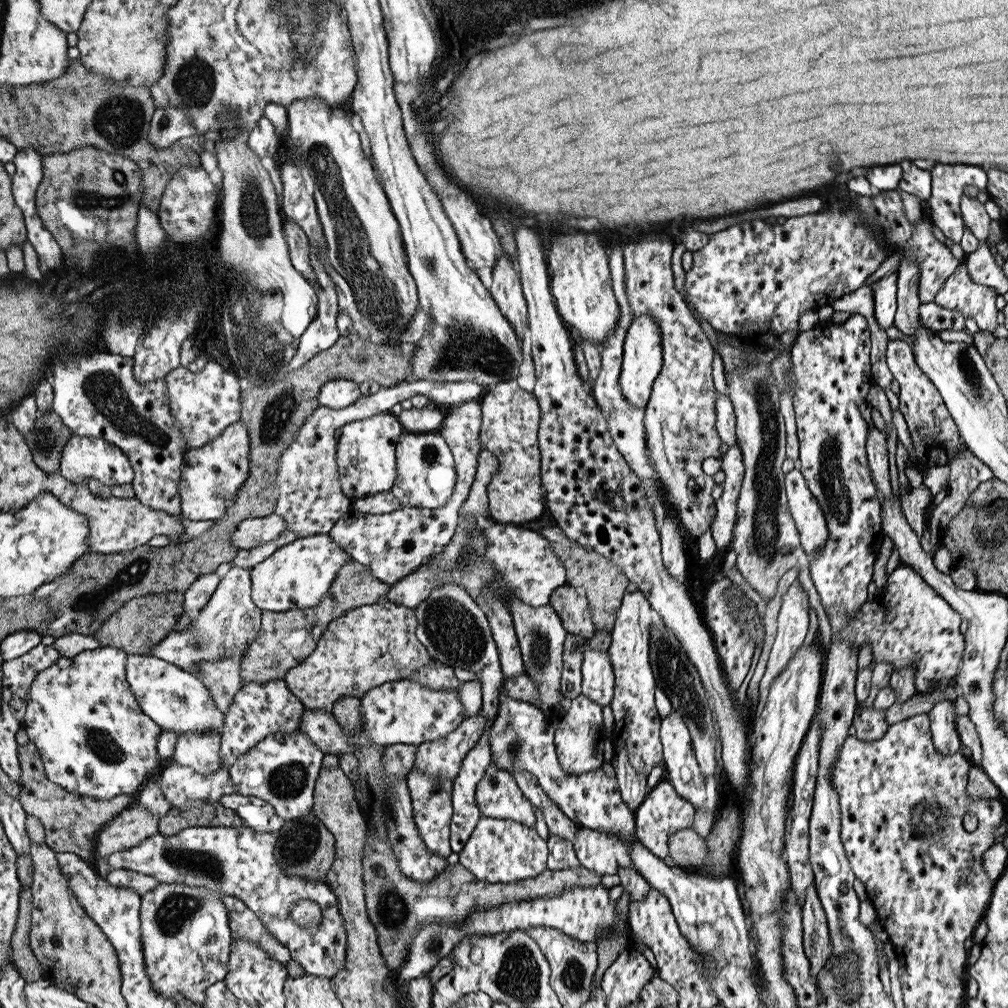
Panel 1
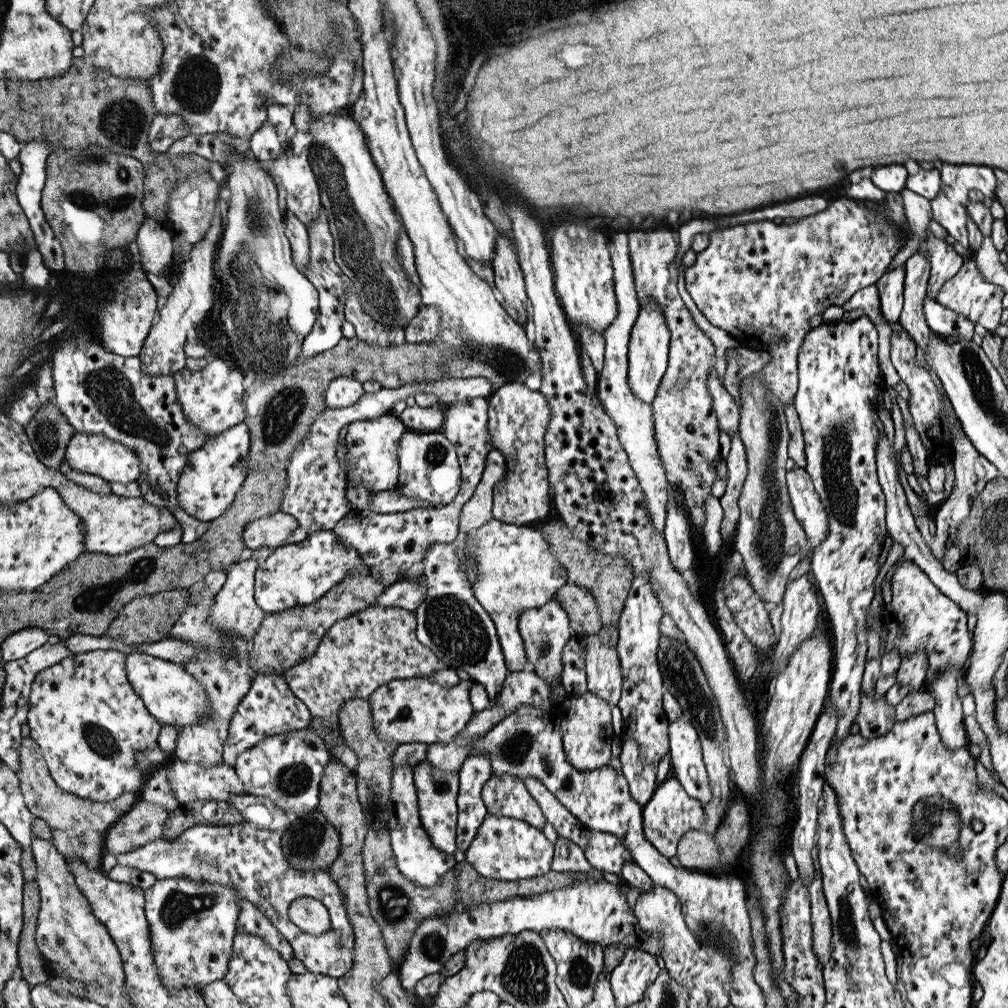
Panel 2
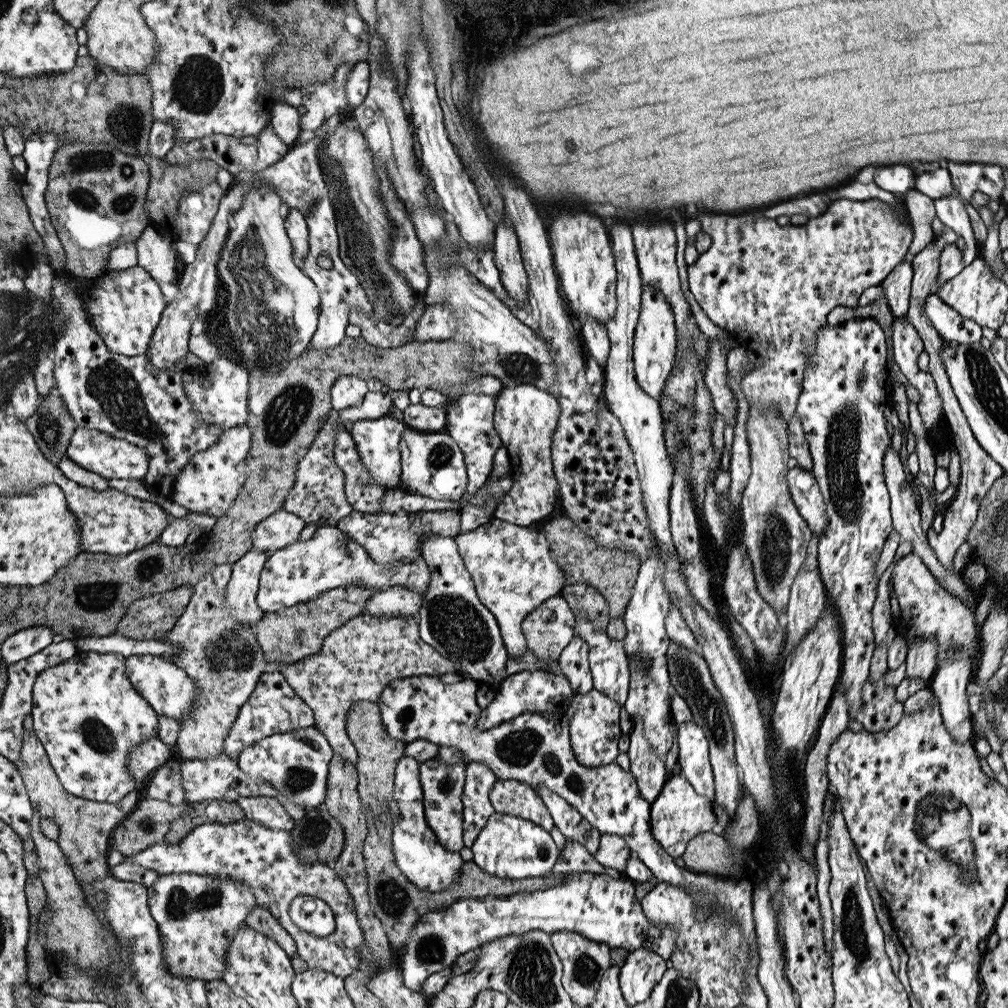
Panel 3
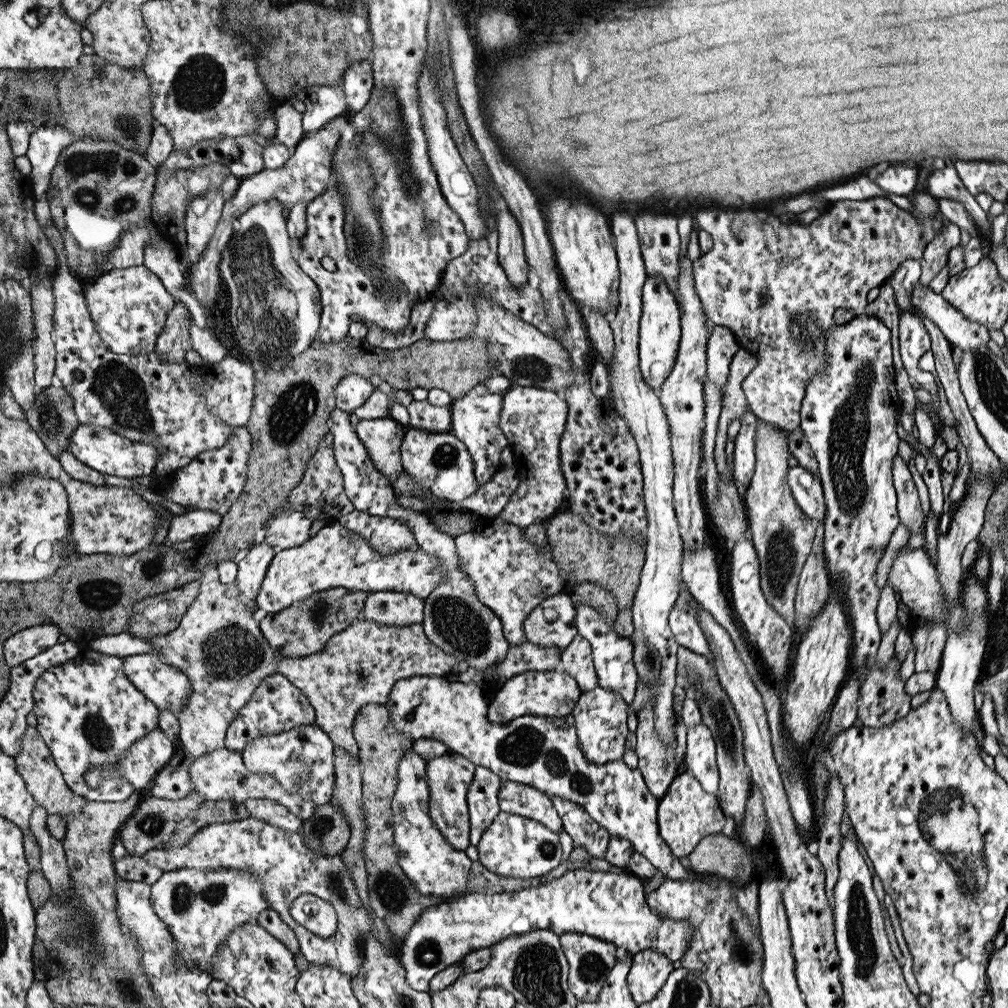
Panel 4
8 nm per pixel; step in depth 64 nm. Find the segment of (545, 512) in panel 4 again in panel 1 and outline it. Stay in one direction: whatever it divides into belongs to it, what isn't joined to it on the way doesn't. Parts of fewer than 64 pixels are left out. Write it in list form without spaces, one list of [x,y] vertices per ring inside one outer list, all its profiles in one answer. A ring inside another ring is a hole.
[[[515,382],[495,384],[479,398],[481,402],[481,450],[497,456],[499,468],[487,484],[489,520],[497,524],[521,524],[537,518],[545,506],[541,492],[541,406],[533,392],[523,392]]]

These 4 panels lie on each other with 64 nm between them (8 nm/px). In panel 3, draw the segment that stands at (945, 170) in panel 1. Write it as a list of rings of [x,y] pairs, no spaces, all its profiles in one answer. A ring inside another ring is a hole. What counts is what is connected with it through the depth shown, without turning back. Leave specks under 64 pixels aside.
[[[947,162],[947,172],[949,172],[949,178],[951,178],[951,184],[953,188],[957,190],[957,196],[955,194],[949,194],[941,200],[933,200],[933,208],[935,208],[935,216],[941,224],[945,224],[945,228],[951,228],[959,240],[965,244],[961,254],[963,254],[963,264],[969,266],[973,260],[979,258],[979,246],[981,244],[975,244],[975,236],[973,236],[973,230],[971,230],[971,224],[965,222],[963,218],[963,202],[971,200],[973,194],[987,194],[989,200],[995,200],[995,202],[1001,202],[1001,194],[1003,194],[1003,168],[999,166],[991,166],[991,164],[955,164],[955,162]]]

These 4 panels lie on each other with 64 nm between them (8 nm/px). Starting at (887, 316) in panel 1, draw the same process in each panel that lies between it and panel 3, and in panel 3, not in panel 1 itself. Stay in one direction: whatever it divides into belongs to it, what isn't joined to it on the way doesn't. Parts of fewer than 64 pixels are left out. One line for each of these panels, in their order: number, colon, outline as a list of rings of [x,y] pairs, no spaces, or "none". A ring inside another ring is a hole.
2: [[[901,266],[897,270],[887,272],[873,284],[879,294],[879,312],[887,326],[899,322],[899,314],[903,308],[903,278],[905,272]]]
3: [[[901,262],[889,272],[889,276],[879,284],[883,288],[887,306],[891,316],[897,320],[899,316],[905,316],[909,308],[909,284],[913,278],[911,262]]]

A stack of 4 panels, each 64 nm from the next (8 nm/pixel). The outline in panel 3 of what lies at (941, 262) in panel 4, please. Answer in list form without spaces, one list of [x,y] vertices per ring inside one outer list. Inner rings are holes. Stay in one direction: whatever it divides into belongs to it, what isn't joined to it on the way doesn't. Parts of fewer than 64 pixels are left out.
[[[945,228],[945,232],[943,232],[939,238],[935,238],[931,244],[927,244],[921,252],[917,252],[917,254],[911,258],[913,278],[911,278],[911,284],[909,284],[909,308],[907,308],[907,312],[905,312],[905,322],[917,332],[917,338],[919,338],[921,344],[923,344],[923,352],[925,352],[927,358],[929,358],[927,370],[929,370],[929,374],[933,376],[933,382],[935,382],[935,386],[937,386],[939,398],[943,400],[943,414],[945,414],[945,418],[947,418],[947,422],[949,422],[949,428],[951,428],[951,432],[953,432],[953,444],[955,444],[957,454],[959,454],[959,482],[957,482],[957,492],[955,492],[951,504],[947,506],[947,510],[945,510],[943,516],[941,516],[941,530],[939,530],[935,536],[931,536],[931,540],[929,540],[929,546],[933,548],[937,560],[939,560],[941,566],[943,566],[947,572],[951,572],[951,574],[955,574],[955,572],[951,570],[953,554],[955,554],[955,550],[967,540],[967,534],[971,532],[971,528],[973,528],[973,524],[975,524],[975,520],[977,520],[979,504],[981,504],[981,500],[985,498],[985,492],[991,490],[991,484],[995,484],[995,480],[1005,474],[1003,468],[1001,468],[997,462],[993,462],[991,456],[989,456],[983,448],[979,448],[979,444],[975,442],[975,438],[973,438],[973,434],[971,434],[971,430],[969,430],[969,426],[967,426],[967,420],[965,420],[965,416],[963,416],[961,410],[959,410],[957,398],[955,398],[953,392],[951,392],[951,386],[949,386],[951,382],[947,380],[947,376],[945,376],[945,372],[943,372],[943,366],[941,366],[941,362],[939,362],[939,360],[941,360],[941,358],[939,358],[939,350],[941,350],[941,346],[945,344],[945,340],[939,338],[939,334],[933,330],[933,326],[931,326],[929,320],[927,320],[927,316],[923,314],[923,302],[925,302],[925,298],[931,294],[931,286],[935,284],[935,278],[937,278],[937,272],[939,272],[939,254],[943,252],[943,246],[953,246],[955,240],[957,240],[957,234],[955,234],[951,228]]]

